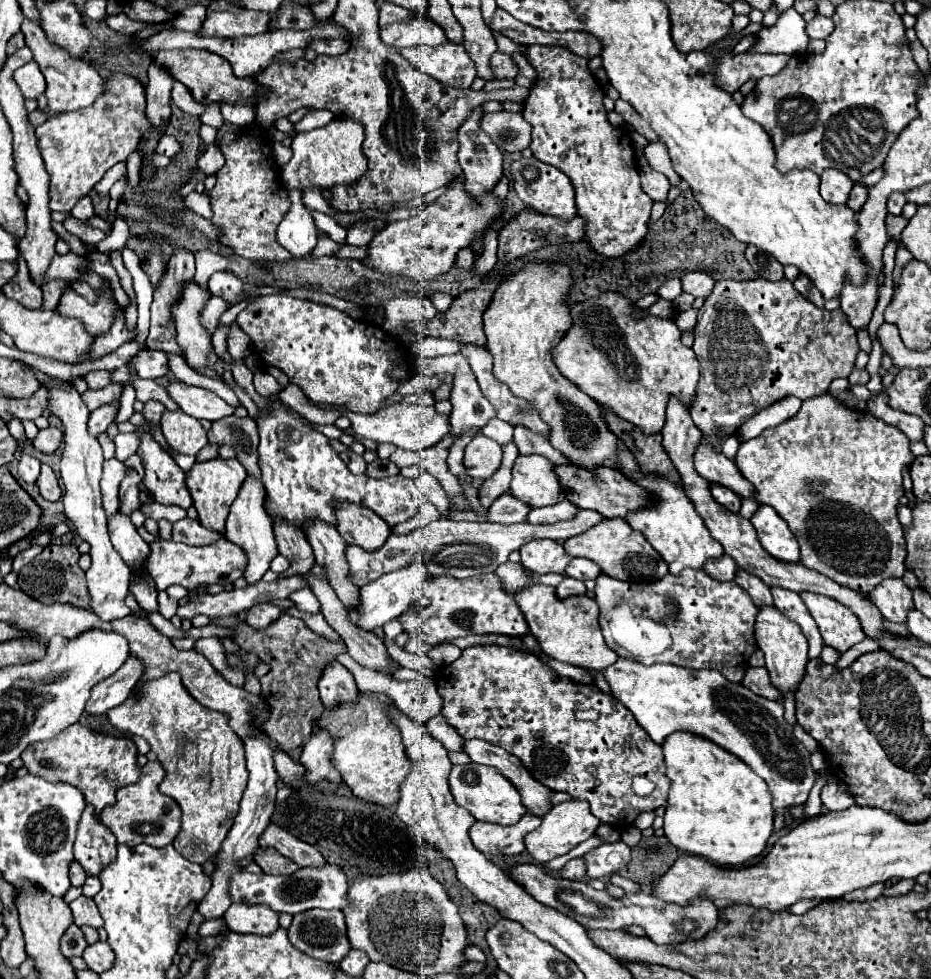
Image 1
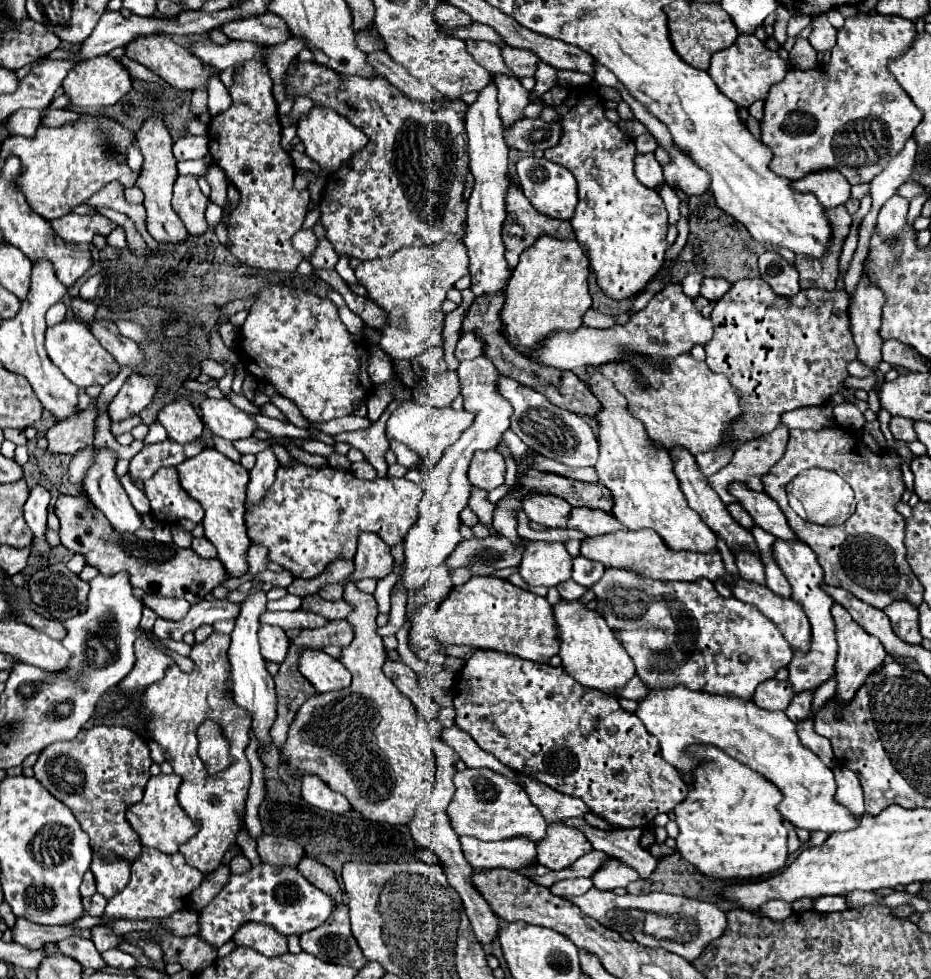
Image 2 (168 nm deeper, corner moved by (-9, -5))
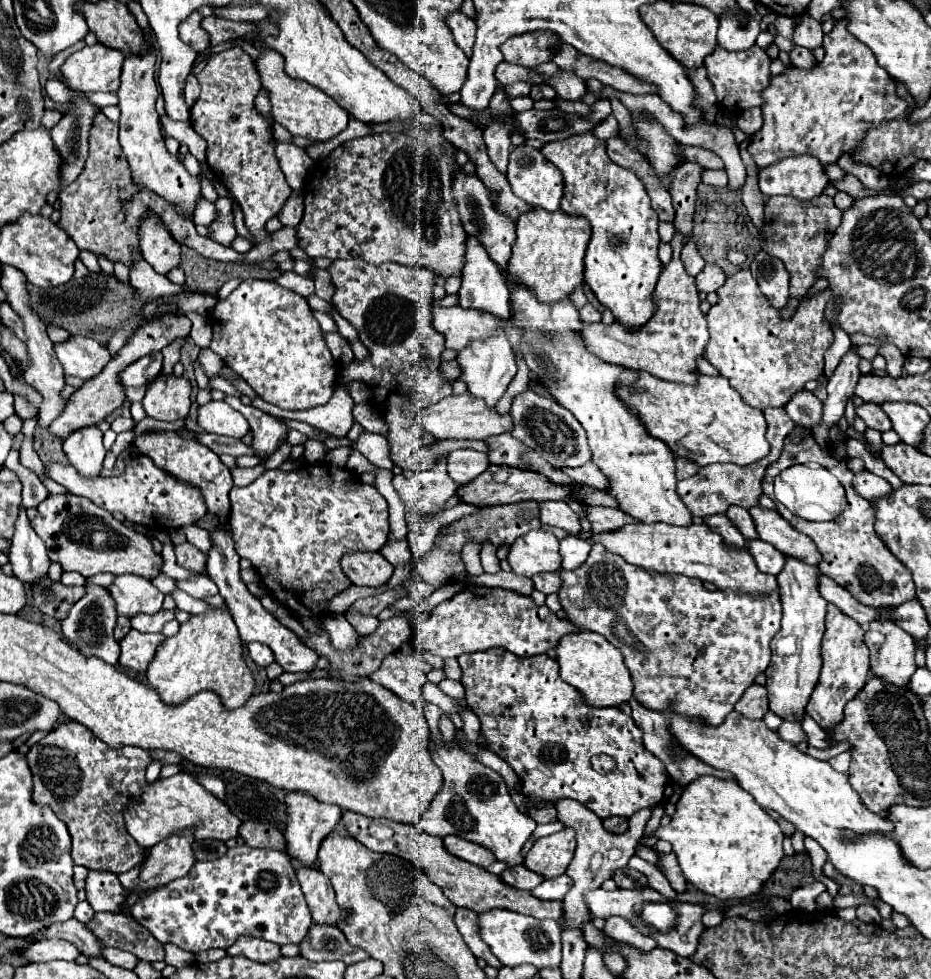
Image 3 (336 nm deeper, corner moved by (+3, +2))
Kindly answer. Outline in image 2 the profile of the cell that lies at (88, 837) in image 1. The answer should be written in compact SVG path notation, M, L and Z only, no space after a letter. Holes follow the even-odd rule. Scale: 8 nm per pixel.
M94 856L90 870L96 876L96 886L98 892L110 900L112 896L116 896L124 884L130 880L130 864L122 864L122 860L98 860L98 856Z

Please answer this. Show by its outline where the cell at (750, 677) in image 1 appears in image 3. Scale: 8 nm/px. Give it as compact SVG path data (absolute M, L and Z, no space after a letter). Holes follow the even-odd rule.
M750 685L750 689L744 691L740 701L734 707L738 713L750 719L762 719L764 713L768 711L768 701L766 701L766 687L764 685Z

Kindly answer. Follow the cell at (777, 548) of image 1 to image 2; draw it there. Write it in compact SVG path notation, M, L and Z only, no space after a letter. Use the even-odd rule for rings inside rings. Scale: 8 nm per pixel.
M776 540L774 544L774 558L778 560L778 566L782 568L782 572L786 574L790 586L792 586L792 600L798 600L804 608L804 614L810 620L810 628L812 628L812 638L810 638L810 648L808 652L800 650L793 651L793 657L788 664L788 682L792 684L794 694L800 692L808 692L808 690L816 690L818 686L822 686L826 680L830 680L834 676L834 662L836 662L836 626L830 614L830 608L834 604L834 598L830 594L826 594L822 590L824 584L824 572L814 556L814 552L810 550L810 546L802 544L800 540L786 544L782 540Z

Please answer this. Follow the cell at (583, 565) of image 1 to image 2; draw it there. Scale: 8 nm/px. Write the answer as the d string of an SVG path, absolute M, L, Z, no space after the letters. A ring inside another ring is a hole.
M578 556L574 558L574 570L572 570L572 578L590 588L594 582L598 582L602 578L602 572L604 572L604 564L602 562L596 562L596 560L588 560L584 556Z

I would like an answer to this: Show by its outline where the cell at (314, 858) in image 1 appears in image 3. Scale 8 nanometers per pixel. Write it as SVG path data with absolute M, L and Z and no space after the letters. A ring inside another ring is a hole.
M298 867L296 877L300 881L306 903L312 911L314 923L336 923L346 915L334 899L334 889L330 885L330 879L322 871L312 867Z

